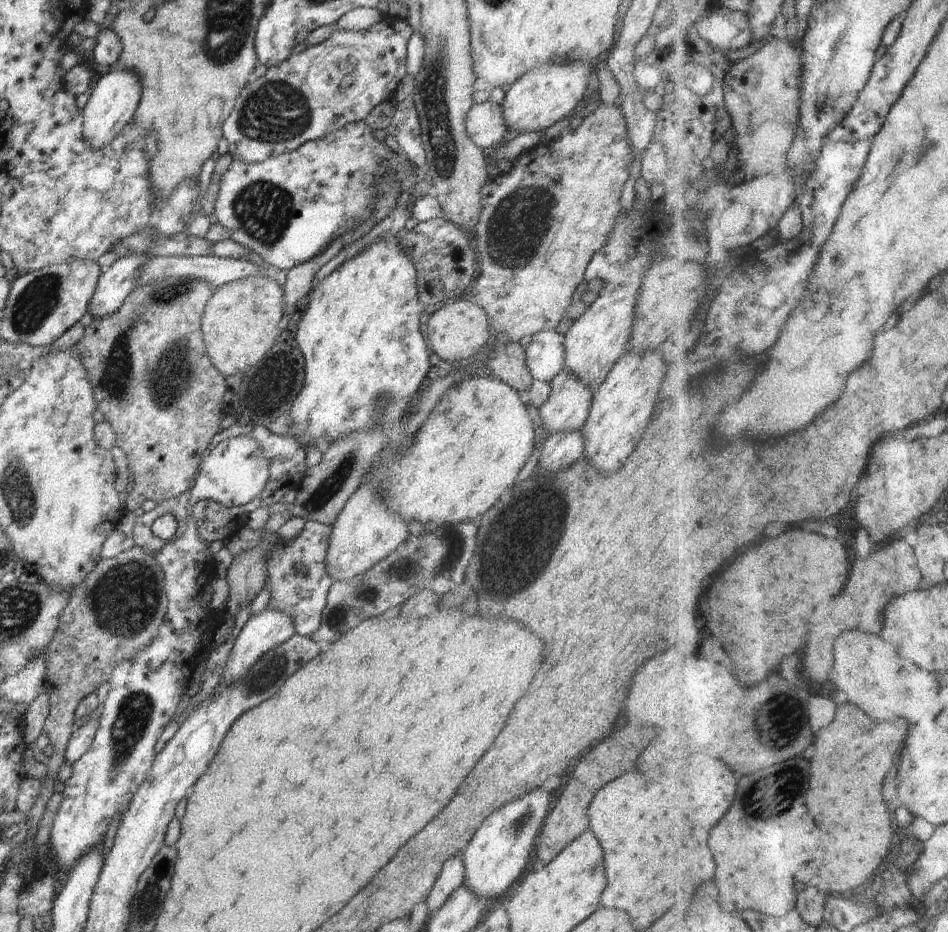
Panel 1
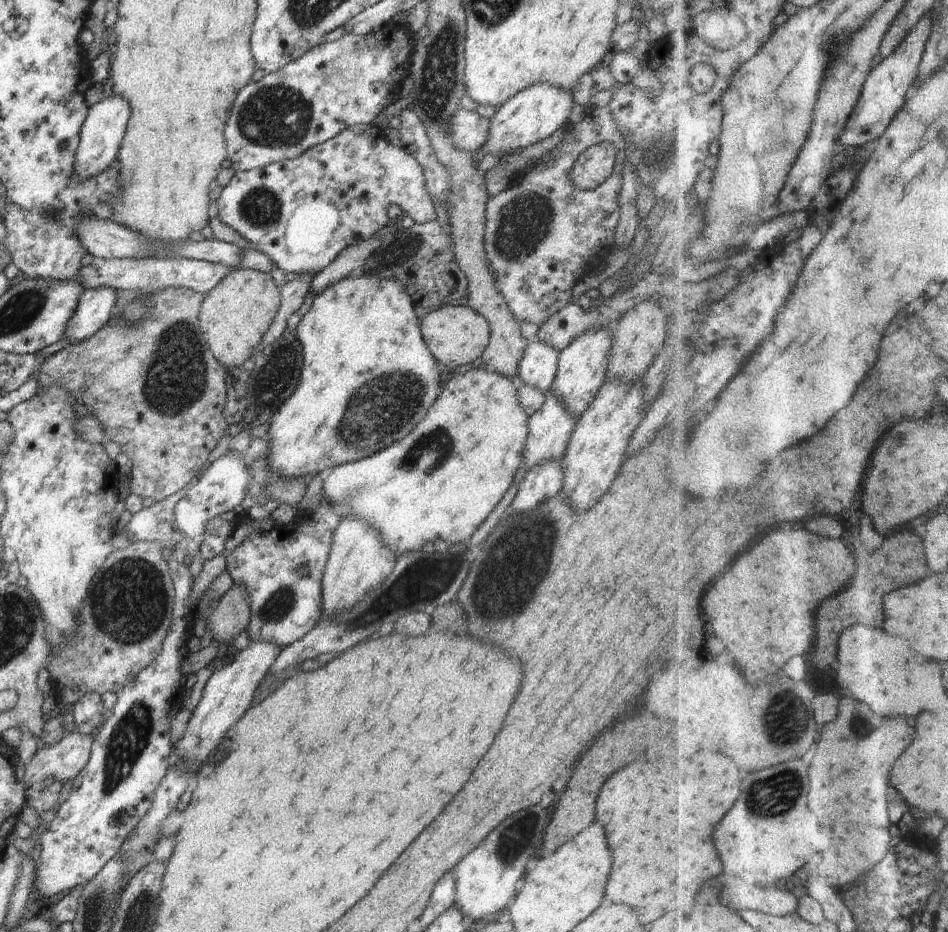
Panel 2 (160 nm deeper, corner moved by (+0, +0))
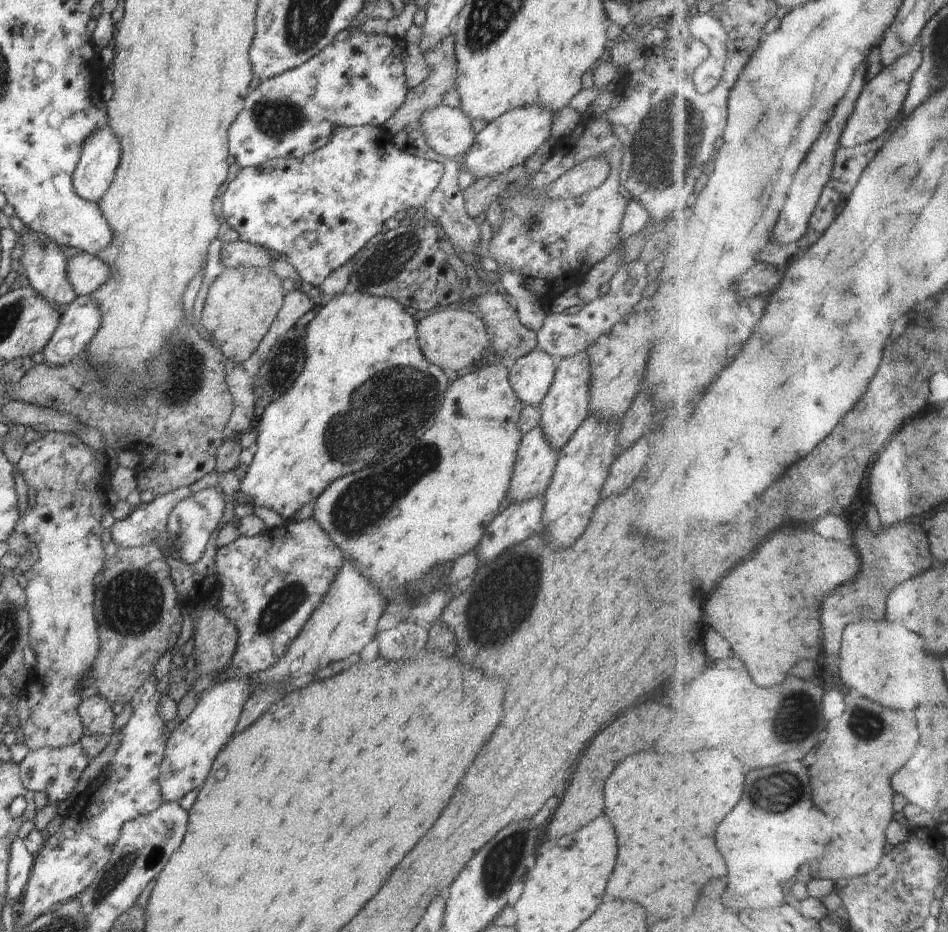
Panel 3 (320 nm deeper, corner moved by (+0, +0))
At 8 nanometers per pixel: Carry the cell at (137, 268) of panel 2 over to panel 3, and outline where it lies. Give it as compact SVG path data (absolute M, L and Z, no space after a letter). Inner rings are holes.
M88 253L76 254L68 260L68 278L77 296L90 295L108 282L112 270L97 256Z

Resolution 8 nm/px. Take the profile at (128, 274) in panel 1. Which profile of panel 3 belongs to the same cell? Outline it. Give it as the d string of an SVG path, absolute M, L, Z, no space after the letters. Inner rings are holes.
M89 295L77 296L64 310L60 324L41 351L50 366L64 366L83 354L102 324L102 314Z

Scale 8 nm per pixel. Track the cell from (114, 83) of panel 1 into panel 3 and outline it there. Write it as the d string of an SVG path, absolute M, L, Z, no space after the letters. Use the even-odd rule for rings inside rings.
M110 126L92 132L82 142L80 161L72 176L76 195L97 204L110 188L120 158L120 142Z

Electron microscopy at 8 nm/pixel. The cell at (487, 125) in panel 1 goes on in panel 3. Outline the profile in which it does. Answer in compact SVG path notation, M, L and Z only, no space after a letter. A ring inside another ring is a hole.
M440 104L425 110L418 122L425 143L439 155L461 159L474 142L471 120L459 108Z

